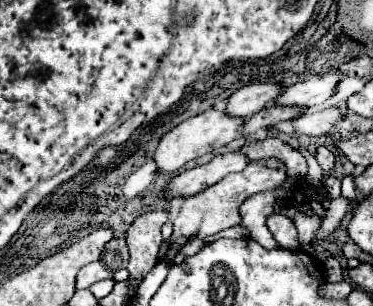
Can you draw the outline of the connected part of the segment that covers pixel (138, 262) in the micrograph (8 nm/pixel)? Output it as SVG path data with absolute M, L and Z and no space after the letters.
M167 212L141 214L127 232L127 246L131 250L129 272L131 276L145 276L155 266L155 256L161 244L161 226L169 220Z

